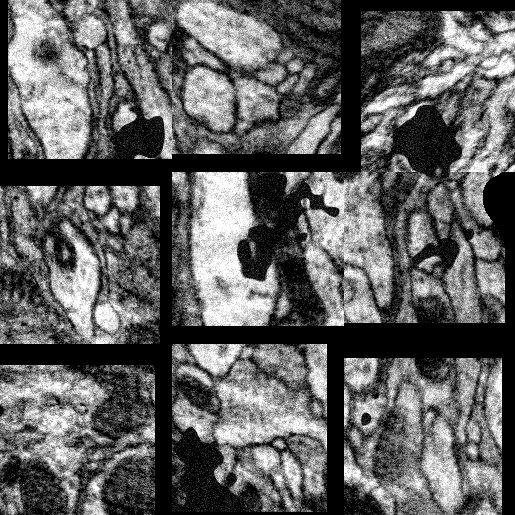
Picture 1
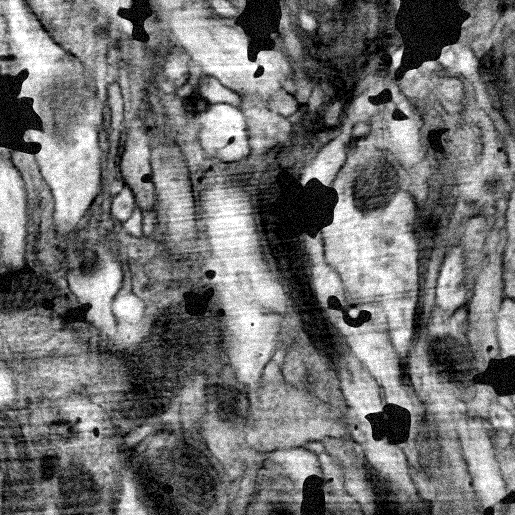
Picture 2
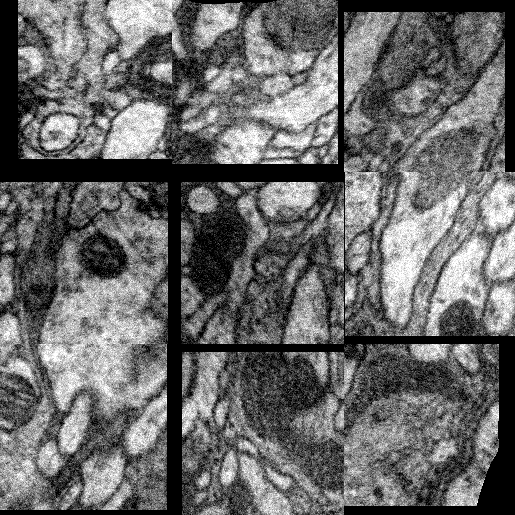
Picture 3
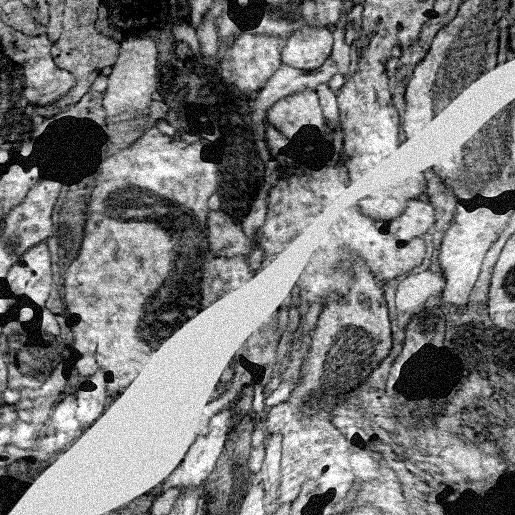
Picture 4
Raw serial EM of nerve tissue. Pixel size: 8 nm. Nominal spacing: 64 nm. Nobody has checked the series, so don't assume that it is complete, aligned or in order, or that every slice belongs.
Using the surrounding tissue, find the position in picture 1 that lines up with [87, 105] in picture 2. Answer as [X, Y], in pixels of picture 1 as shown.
[77, 64]

